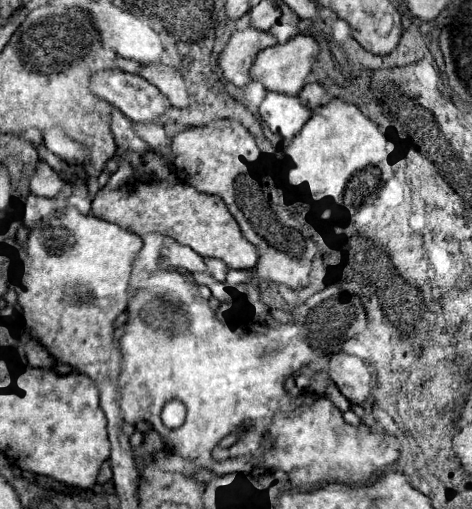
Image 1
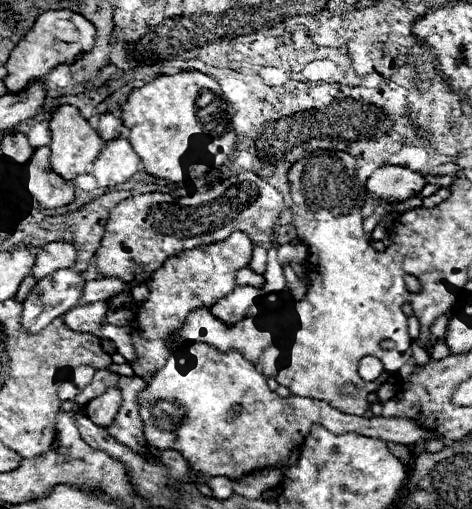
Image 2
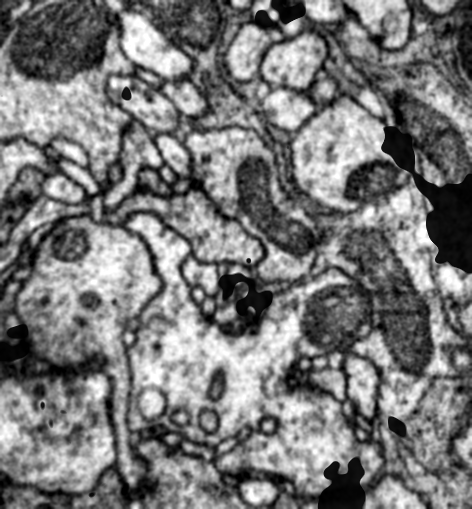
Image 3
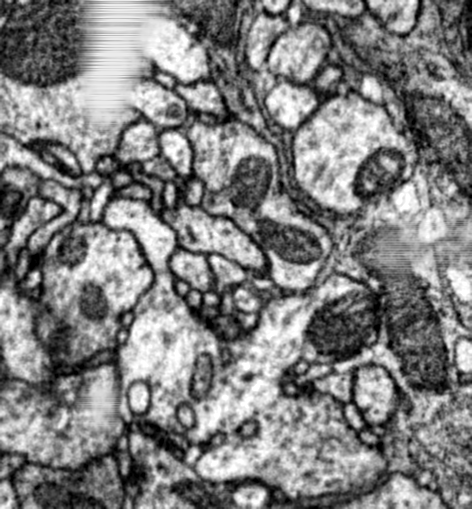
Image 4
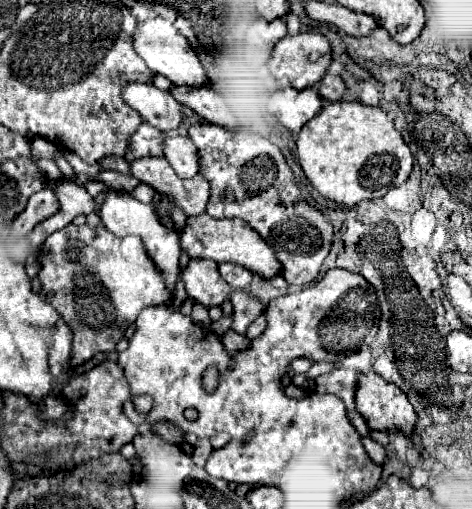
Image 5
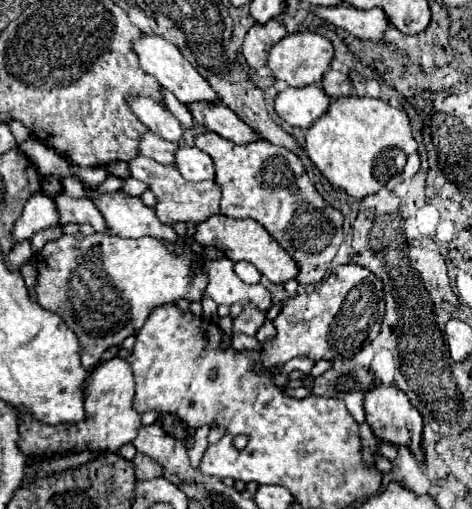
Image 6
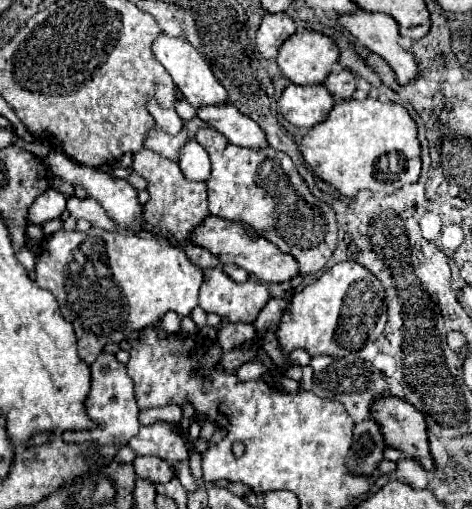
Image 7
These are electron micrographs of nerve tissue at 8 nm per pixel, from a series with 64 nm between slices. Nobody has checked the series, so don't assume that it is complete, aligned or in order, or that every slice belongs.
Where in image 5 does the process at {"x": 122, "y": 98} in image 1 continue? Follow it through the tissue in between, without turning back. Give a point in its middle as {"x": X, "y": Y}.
{"x": 159, "y": 110}

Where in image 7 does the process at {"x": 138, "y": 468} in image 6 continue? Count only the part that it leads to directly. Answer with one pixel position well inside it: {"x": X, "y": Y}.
{"x": 151, "y": 469}

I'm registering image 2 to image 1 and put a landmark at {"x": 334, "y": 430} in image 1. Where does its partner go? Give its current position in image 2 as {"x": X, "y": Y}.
{"x": 438, "y": 219}

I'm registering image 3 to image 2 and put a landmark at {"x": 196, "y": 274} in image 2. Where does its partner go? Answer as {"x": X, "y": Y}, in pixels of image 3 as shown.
{"x": 212, "y": 226}

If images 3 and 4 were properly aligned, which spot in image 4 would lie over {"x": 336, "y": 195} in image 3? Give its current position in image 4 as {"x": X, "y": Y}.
{"x": 336, "y": 200}

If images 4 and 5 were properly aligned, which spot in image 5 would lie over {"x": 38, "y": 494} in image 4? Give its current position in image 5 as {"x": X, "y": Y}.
{"x": 33, "y": 503}

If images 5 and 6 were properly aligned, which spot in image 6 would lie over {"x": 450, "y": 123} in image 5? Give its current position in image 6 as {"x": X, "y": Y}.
{"x": 452, "y": 117}

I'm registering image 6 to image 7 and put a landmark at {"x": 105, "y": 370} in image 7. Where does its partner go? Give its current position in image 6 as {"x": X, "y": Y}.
{"x": 110, "y": 370}

